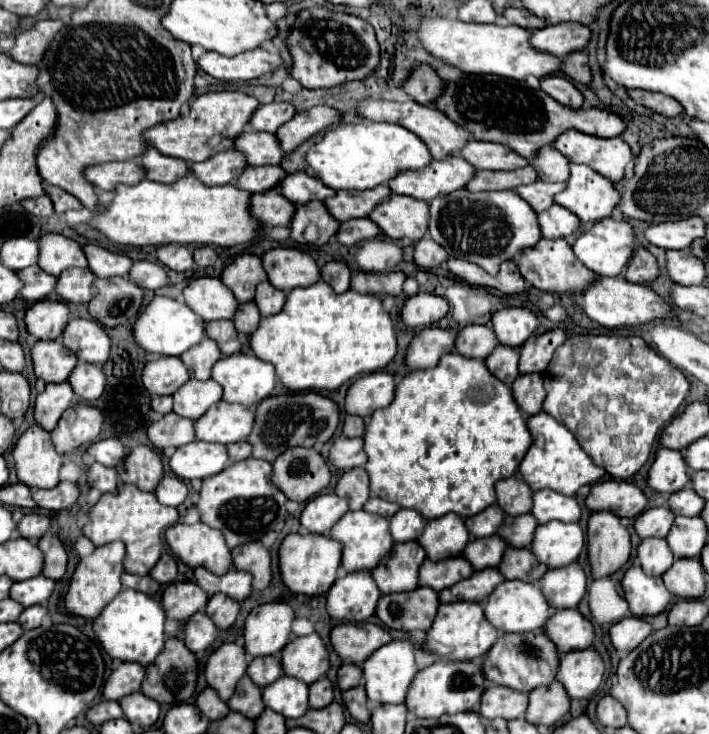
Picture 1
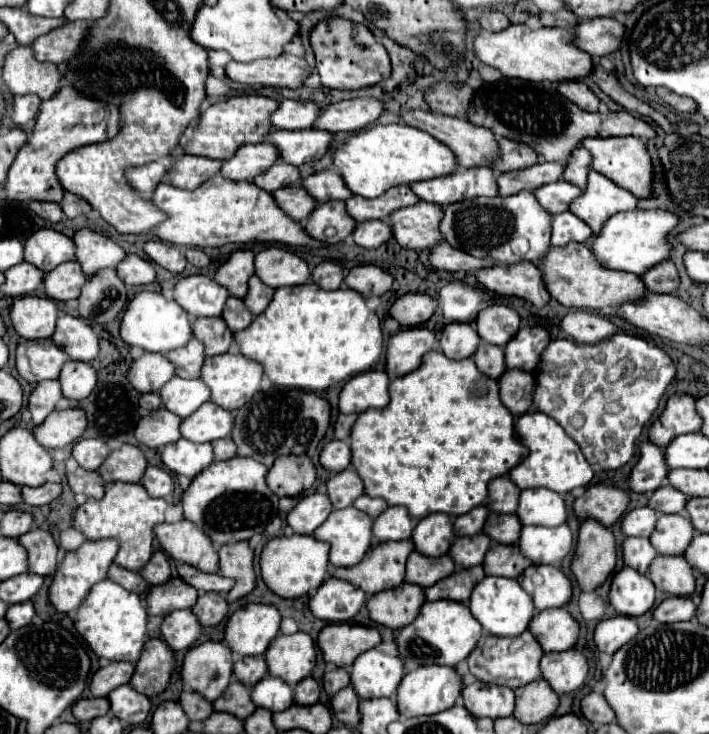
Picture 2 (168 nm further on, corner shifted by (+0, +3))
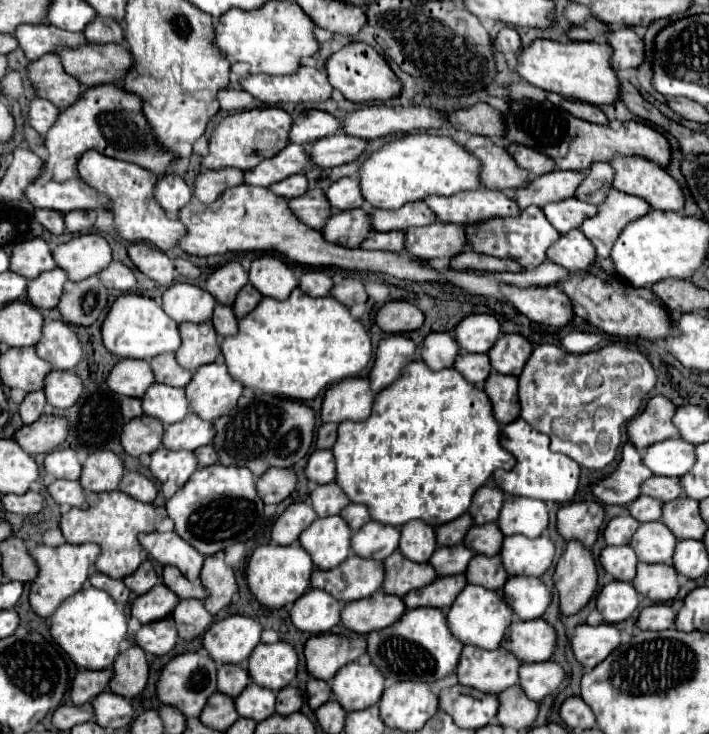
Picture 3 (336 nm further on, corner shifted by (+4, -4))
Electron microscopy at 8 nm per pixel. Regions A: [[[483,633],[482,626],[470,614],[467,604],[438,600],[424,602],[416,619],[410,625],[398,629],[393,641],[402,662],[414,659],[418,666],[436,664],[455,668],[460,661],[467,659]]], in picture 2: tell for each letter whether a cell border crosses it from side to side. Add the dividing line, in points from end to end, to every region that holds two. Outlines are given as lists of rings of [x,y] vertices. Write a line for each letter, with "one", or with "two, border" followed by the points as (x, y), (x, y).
A: one

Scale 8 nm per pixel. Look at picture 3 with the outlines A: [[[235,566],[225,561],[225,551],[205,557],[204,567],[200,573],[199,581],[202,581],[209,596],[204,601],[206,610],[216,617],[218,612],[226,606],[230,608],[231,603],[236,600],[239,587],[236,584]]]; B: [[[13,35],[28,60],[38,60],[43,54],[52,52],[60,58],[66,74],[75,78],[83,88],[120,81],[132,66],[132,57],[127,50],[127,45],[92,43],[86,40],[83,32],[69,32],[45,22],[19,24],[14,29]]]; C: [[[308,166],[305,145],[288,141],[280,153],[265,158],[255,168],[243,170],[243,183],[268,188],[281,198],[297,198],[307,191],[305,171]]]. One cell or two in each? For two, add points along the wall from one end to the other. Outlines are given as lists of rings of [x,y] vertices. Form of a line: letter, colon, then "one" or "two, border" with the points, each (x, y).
A: one
B: two, border (87, 41), (76, 46), (58, 45), (51, 51)
C: two, border (304, 172), (283, 177), (267, 187)

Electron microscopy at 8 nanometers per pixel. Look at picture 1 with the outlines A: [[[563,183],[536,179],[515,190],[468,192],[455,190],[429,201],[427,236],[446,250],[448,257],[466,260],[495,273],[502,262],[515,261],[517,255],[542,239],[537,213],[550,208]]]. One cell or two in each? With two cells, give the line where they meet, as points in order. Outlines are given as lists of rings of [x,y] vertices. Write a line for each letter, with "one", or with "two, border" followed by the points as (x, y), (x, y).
A: two, border (513, 191), (525, 201), (536, 213)

